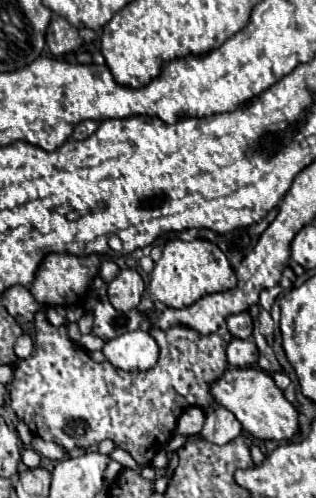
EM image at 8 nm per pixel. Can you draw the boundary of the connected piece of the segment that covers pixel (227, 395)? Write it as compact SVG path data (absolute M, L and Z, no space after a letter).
M228 367L226 373L210 385L210 393L214 395L216 403L220 403L228 411L232 411L234 417L242 423L244 431L256 439L288 441L298 433L296 407L276 387L274 379L258 367L256 369L254 367Z

